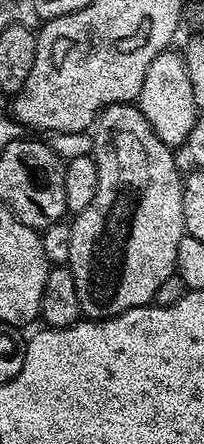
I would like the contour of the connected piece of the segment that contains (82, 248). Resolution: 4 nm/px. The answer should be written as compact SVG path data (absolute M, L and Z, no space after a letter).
M111 103L103 111L94 127L94 158L98 165L98 193L94 193L94 201L90 201L90 205L86 205L86 209L75 212L74 218L71 220L70 257L66 264L74 273L74 286L78 288L78 305L81 316L88 321L112 319L130 309L149 306L153 302L155 293L161 288L162 281L166 281L174 274L178 257L178 241L182 241L182 237L186 233L182 217L182 197L184 196L182 172L176 165L173 148L158 139L140 108L130 103Z

